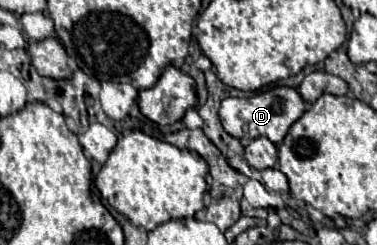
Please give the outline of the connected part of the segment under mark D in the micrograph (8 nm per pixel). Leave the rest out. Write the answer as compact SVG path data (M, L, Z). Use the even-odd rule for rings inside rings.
M272 87L250 97L228 97L220 105L222 127L236 139L268 137L272 143L280 143L288 133L290 125L298 121L306 105L294 87Z

